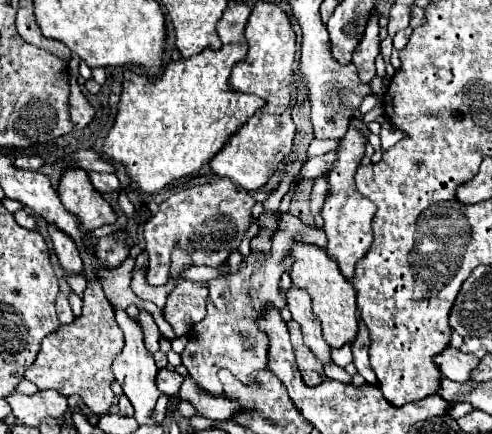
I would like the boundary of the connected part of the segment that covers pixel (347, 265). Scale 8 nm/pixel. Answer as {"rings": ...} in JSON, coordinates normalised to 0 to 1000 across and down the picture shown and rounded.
{"rings":[[[711,279],[711,297],[703,306],[703,316],[691,325],[691,343],[687,343],[687,371],[679,376],[675,399],[667,403],[671,417],[671,445],[659,459],[659,482],[654,482],[654,500],[659,500],[659,537],[667,546],[667,565],[663,565],[663,583],[687,606],[691,629],[711,647],[720,634],[720,611],[744,588],[748,569],[756,565],[756,500],[764,491],[764,472],[736,454],[724,440],[720,426],[720,385],[732,380],[732,362],[740,357],[740,329],[744,329],[744,306],[748,293],[736,279]]]}

